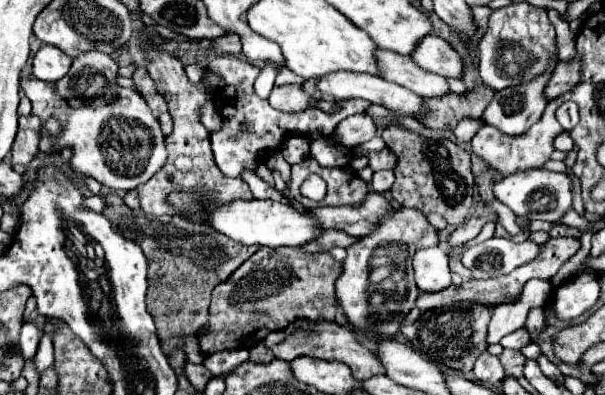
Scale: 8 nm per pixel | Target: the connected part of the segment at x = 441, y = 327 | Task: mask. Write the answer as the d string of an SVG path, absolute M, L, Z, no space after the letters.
M448 305L442 309L426 311L410 327L402 327L402 333L412 343L412 347L424 353L438 367L448 367L456 371L472 371L472 365L480 353L486 351L488 323L494 305Z

